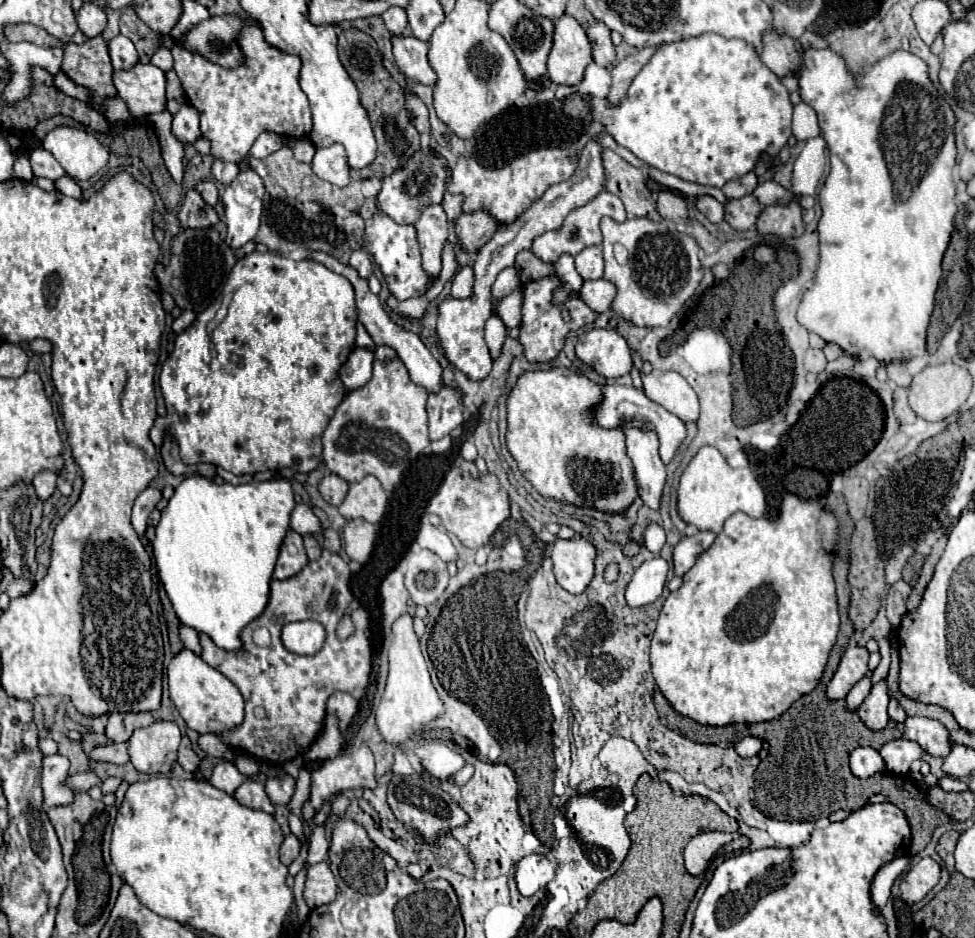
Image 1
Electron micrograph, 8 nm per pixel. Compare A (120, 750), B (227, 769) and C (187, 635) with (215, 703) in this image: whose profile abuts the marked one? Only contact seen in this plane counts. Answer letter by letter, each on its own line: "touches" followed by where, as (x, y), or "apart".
A: apart
B: apart
C: touches (191, 650)

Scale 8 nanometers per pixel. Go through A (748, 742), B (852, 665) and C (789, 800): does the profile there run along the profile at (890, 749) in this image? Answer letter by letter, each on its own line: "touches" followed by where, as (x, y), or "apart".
A: apart
B: apart
C: touches (889, 741)

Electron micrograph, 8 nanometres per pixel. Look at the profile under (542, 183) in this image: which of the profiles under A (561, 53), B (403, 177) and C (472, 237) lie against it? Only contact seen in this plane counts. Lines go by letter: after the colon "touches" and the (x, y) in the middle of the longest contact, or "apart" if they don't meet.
A: apart
B: touches (448, 179)
C: touches (486, 211)

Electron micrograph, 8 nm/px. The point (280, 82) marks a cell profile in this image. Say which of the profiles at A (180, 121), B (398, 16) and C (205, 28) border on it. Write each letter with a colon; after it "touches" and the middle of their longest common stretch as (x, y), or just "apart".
A: touches (199, 115)
B: apart
C: touches (215, 61)

